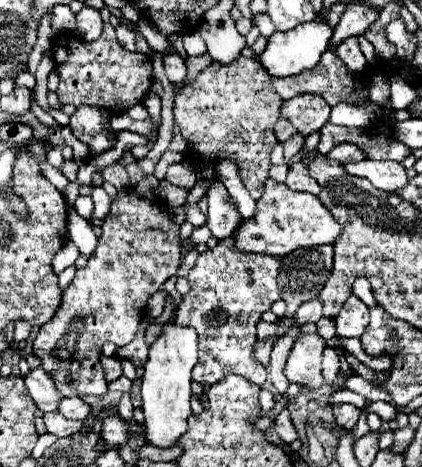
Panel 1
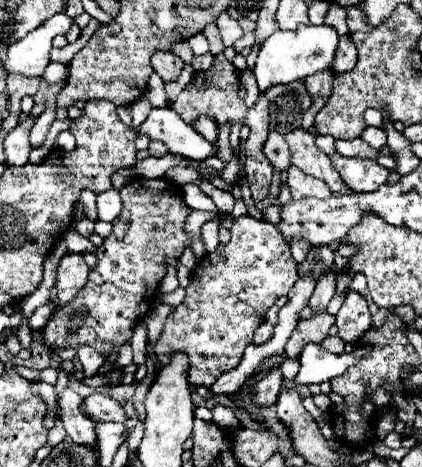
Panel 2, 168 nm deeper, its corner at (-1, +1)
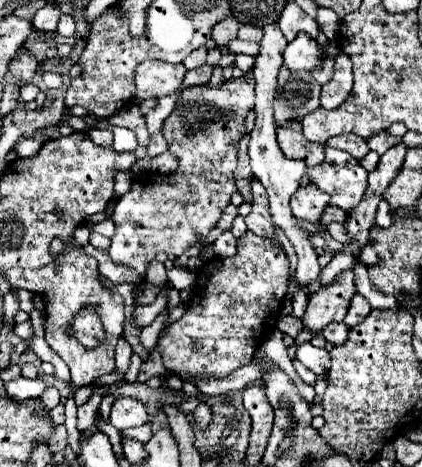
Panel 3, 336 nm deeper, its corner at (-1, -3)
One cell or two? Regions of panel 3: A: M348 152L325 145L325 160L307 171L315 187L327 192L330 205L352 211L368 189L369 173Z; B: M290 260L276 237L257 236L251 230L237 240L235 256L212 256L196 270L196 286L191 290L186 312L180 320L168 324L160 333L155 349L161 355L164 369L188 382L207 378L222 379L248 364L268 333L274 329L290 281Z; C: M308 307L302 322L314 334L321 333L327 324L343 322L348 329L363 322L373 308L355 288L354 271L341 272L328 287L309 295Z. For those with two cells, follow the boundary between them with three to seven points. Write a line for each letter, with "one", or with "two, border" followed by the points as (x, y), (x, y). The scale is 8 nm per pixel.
A: one
B: one
C: two, border (356, 292), (349, 301), (343, 321)

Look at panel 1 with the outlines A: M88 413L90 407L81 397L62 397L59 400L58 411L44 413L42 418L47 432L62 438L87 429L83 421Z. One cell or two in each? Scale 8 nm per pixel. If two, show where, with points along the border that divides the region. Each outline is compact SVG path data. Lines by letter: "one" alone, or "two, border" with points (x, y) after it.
A: two, border (57, 412), (60, 412), (66, 418), (80, 419), (82, 421)

